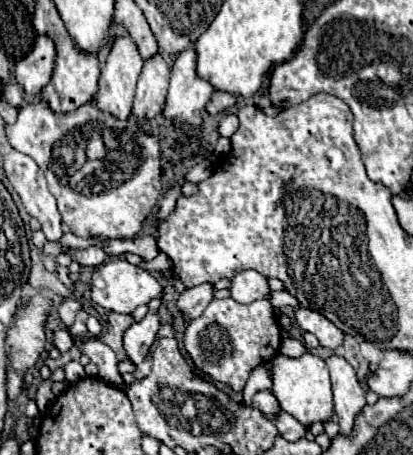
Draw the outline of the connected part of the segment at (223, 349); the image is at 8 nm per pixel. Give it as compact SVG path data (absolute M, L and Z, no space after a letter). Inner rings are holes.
M212 299L198 319L192 319L184 333L184 349L188 351L194 367L216 383L226 385L240 393L250 373L260 365L272 361L280 353L282 329L278 325L270 301L254 301L250 305L236 303L234 299Z

